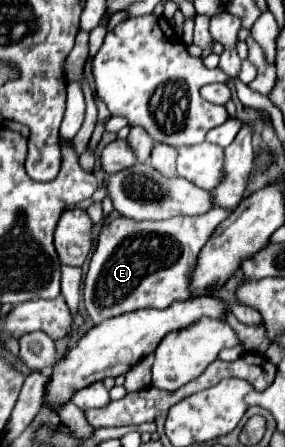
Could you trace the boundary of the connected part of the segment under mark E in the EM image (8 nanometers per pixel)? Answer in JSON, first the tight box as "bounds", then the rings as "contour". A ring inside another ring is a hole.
{"bounds":[84,207,228,325],"contour":[[[212,207],[202,215],[180,215],[162,221],[134,221],[116,217],[108,221],[98,237],[84,279],[84,305],[90,319],[98,325],[110,317],[130,311],[156,307],[166,309],[174,301],[192,297],[190,277],[196,269],[198,255],[214,229],[228,217],[228,211]]]}

